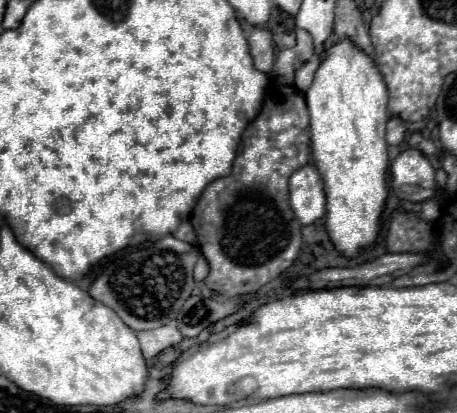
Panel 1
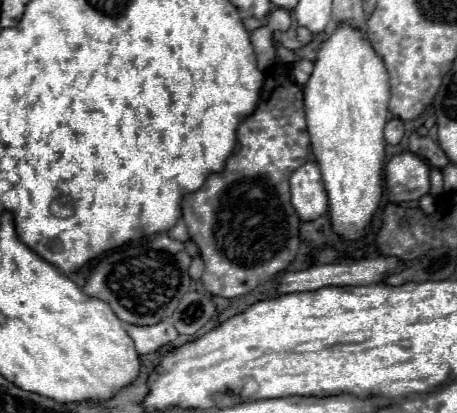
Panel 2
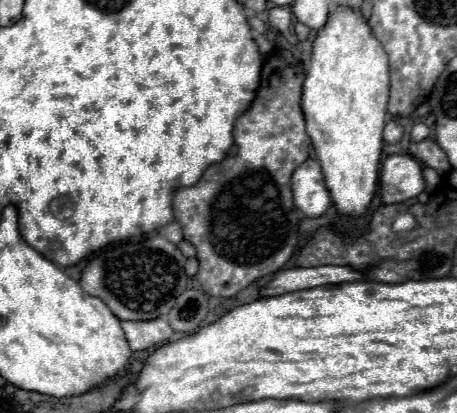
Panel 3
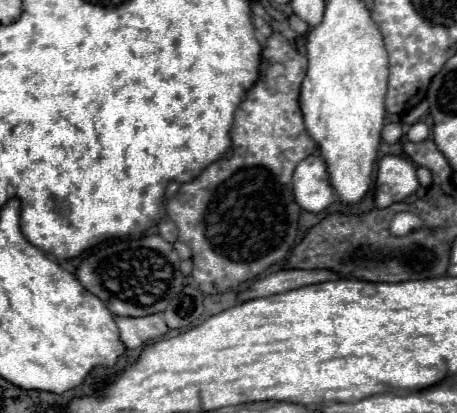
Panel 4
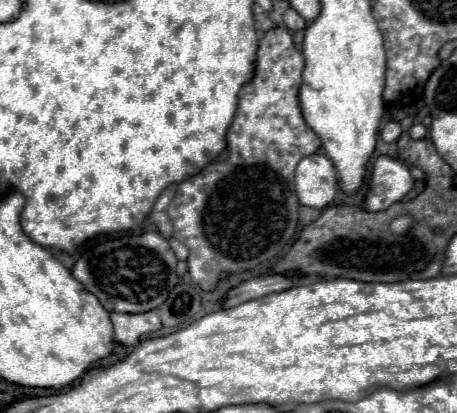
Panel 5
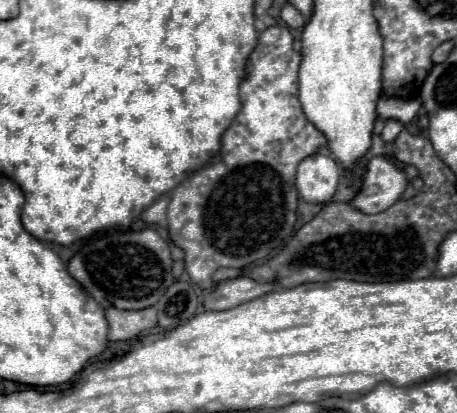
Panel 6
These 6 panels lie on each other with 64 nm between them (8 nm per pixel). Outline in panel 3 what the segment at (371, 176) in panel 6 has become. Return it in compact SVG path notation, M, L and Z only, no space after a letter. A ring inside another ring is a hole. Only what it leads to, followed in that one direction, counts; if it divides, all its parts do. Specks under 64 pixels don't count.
M408 154L388 156L381 163L379 187L382 204L414 198L424 190L422 166Z

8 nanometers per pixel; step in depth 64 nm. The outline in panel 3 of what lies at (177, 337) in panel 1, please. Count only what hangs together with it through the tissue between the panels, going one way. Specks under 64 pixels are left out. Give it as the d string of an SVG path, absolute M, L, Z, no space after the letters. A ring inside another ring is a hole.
M164 316L156 318L156 320L138 320L138 322L130 322L124 320L122 322L122 330L126 334L128 346L136 352L136 350L146 350L158 344L164 344L172 338L174 330L170 328L170 324L166 322Z

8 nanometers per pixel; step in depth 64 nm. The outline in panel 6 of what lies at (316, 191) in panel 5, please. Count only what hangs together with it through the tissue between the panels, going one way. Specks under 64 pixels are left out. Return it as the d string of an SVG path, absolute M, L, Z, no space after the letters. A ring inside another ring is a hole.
M312 154L298 166L296 188L306 202L328 202L336 192L338 180L340 168L332 156Z

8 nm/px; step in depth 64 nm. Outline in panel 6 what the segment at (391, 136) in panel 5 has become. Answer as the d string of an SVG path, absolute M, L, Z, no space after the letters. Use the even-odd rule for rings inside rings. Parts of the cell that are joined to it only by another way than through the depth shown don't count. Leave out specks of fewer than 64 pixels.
M386 120L386 126L382 130L382 140L384 142L392 142L400 134L402 128L404 128L402 122L398 122L398 120Z

